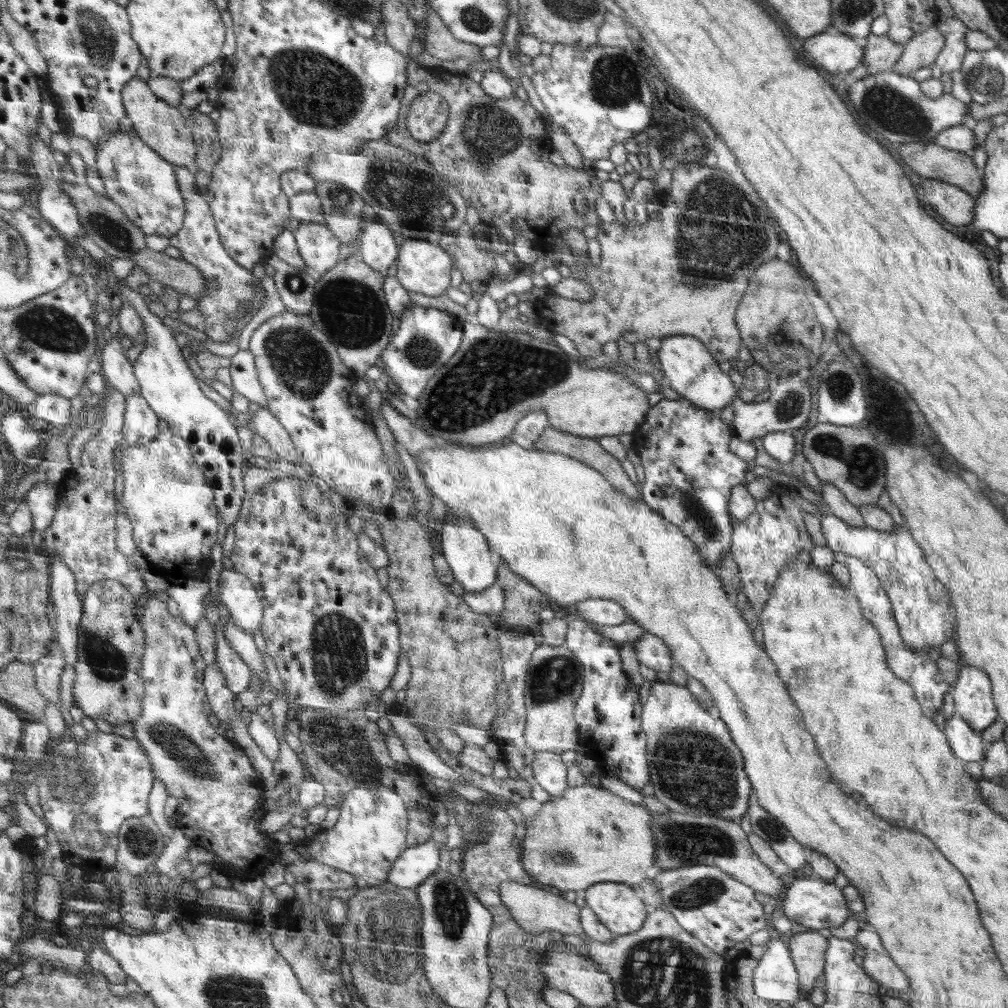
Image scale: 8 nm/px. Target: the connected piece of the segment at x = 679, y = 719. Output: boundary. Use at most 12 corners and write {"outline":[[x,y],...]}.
{"outline":[[659,680],[650,782],[682,814],[740,821],[753,786],[719,716]]}

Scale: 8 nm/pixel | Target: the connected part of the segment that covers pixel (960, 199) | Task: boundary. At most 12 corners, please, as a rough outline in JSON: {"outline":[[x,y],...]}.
{"outline":[[922,178],[927,206],[950,226],[975,219],[975,199],[946,181]]}

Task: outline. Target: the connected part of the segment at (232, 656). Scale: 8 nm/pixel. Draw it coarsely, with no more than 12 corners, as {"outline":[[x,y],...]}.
{"outline":[[217,632],[218,666],[237,695],[250,684],[250,668]]}

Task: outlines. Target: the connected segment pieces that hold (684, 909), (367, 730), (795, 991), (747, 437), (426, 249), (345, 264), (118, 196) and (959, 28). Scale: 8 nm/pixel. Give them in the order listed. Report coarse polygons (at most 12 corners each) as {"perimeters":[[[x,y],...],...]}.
{"perimeters":[[[717,866],[653,881],[682,928],[721,955],[766,929],[754,889]],[[297,709],[305,769],[340,806],[395,789],[407,847],[431,840],[430,802],[363,710]],[[770,938],[755,970],[756,996],[802,998],[789,948]],[[798,373],[773,380],[748,403],[736,391],[732,428],[753,442],[792,431],[810,416],[812,392]],[[436,242],[401,243],[395,277],[440,296],[454,260]],[[358,254],[317,278],[309,315],[364,378],[388,346],[383,279]],[[135,132],[97,148],[107,196],[147,236],[178,235],[178,166]],[[939,14],[935,26],[945,43],[932,66],[960,70],[969,51],[967,25]]]}

